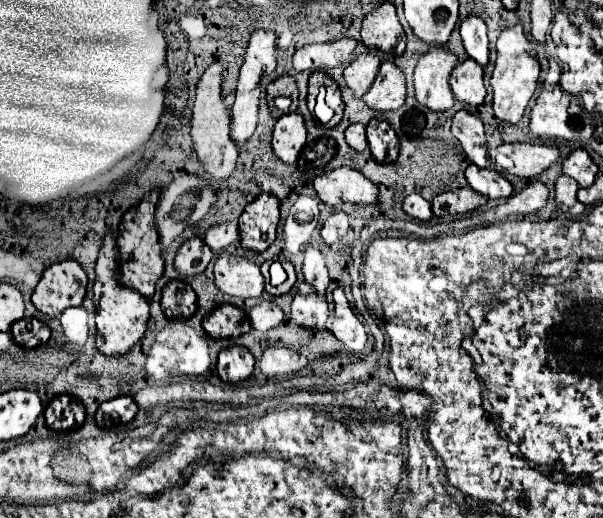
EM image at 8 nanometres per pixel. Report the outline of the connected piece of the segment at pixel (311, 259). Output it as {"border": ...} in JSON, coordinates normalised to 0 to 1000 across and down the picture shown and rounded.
{"border":[[[521,475],[507,479],[501,525],[504,525],[504,541],[511,548],[517,548],[517,556],[524,556],[524,564],[531,564],[531,571],[537,571],[541,556],[547,548],[547,533],[544,533],[534,486],[527,479],[521,479]]]}

